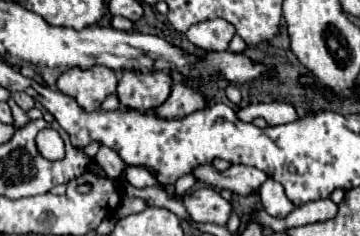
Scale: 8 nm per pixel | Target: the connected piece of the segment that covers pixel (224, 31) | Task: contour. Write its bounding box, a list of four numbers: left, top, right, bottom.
[186,19,234,51]

